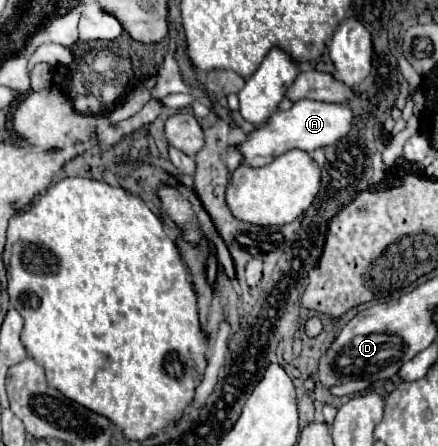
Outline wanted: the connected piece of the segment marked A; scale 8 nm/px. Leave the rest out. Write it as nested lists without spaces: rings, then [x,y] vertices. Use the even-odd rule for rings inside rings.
[[[299,100],[287,112],[275,112],[271,120],[251,132],[245,142],[239,144],[239,152],[243,154],[243,162],[249,166],[267,166],[277,156],[285,154],[287,150],[299,148],[305,152],[313,152],[317,148],[325,148],[329,144],[339,142],[345,138],[353,128],[353,112],[345,104],[327,104],[315,100]]]

